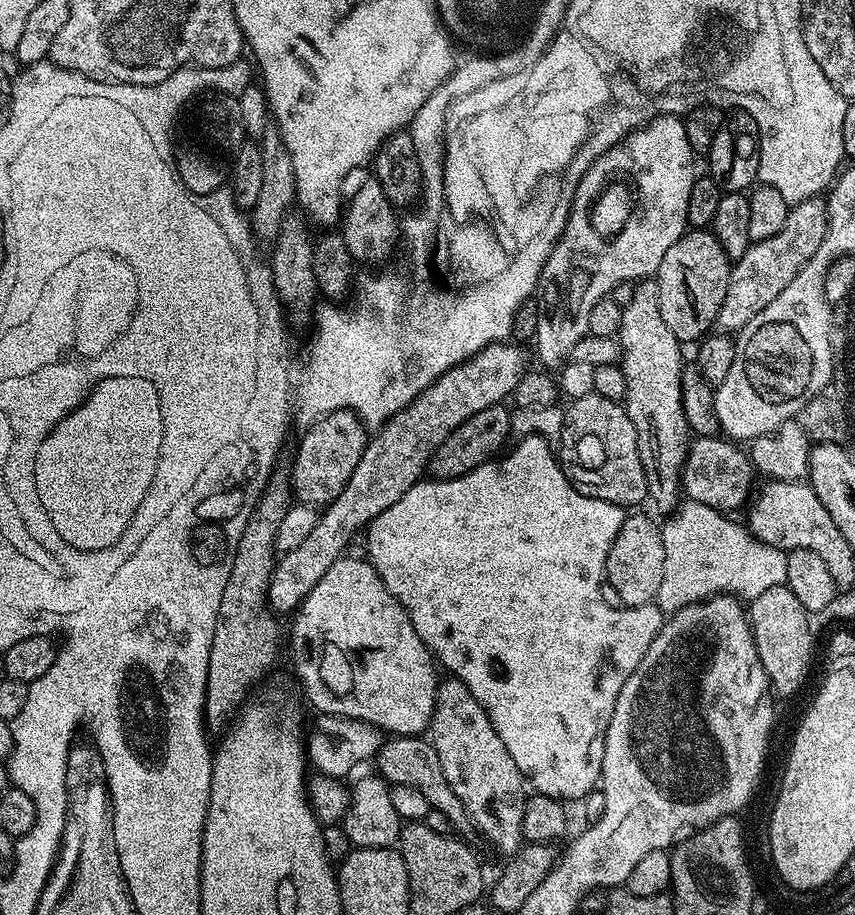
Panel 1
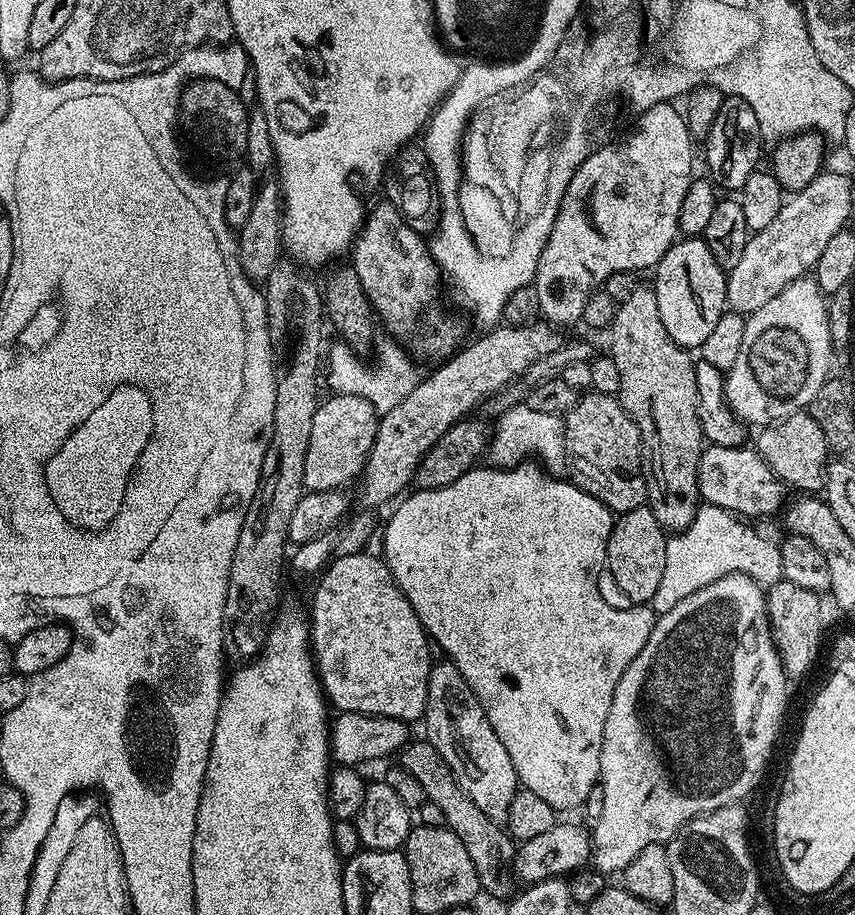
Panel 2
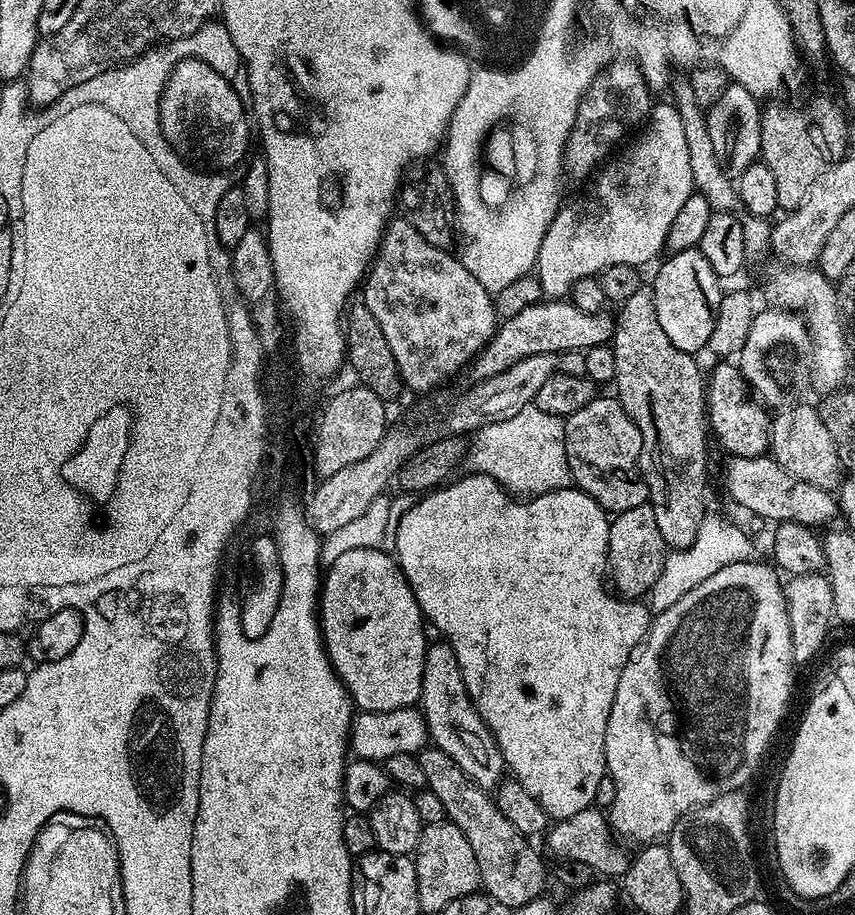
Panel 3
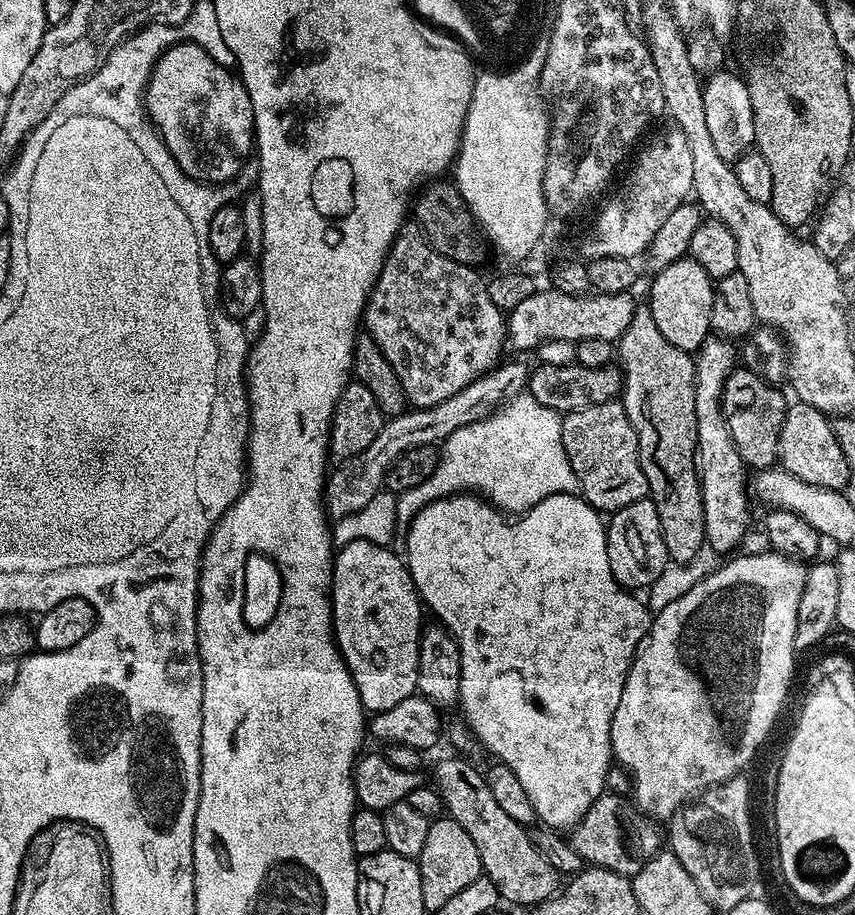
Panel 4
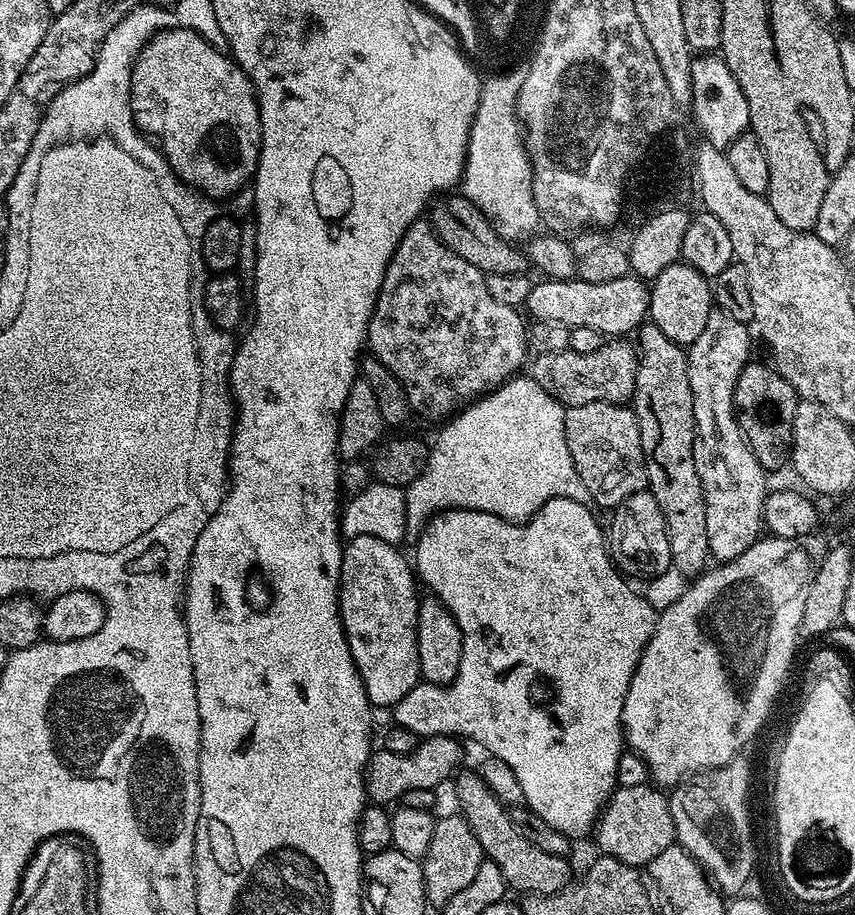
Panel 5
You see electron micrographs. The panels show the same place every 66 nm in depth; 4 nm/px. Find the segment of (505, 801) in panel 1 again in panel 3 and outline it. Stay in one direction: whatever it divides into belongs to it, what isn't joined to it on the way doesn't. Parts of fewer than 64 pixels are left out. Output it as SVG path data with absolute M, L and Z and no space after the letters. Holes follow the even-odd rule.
M440 638L437 641L437 644L429 643L424 655L422 690L418 701L428 728L428 739L435 747L441 748L479 788L495 789L506 776L504 755L466 690L462 666L458 666L458 654L454 654L447 640Z

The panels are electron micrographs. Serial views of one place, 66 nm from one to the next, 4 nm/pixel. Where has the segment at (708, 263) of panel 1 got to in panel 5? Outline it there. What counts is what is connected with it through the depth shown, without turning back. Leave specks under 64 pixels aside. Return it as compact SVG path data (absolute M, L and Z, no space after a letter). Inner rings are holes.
M677 262L666 266L666 270L662 270L662 274L658 274L655 280L651 281L650 295L648 297L648 315L651 323L656 324L658 330L662 330L662 334L666 334L666 338L670 338L670 342L681 346L692 344L694 338L698 338L698 334L702 334L702 329L706 326L706 318L710 318L710 314L713 311L714 301L709 277L703 276L702 273L694 270L688 264Z

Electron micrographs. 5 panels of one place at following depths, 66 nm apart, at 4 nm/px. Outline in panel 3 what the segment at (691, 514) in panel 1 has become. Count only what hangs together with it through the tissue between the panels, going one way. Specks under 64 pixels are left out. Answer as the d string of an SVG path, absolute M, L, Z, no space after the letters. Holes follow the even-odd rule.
M705 515L704 524L698 530L698 538L694 538L692 545L689 548L677 548L665 555L664 565L650 593L653 613L670 610L670 606L674 606L674 602L678 602L682 594L690 594L690 590L706 582L710 574L718 574L718 570L722 570L724 563L733 564L753 559L751 538L738 525L728 524L725 528L720 528L723 524L722 517Z

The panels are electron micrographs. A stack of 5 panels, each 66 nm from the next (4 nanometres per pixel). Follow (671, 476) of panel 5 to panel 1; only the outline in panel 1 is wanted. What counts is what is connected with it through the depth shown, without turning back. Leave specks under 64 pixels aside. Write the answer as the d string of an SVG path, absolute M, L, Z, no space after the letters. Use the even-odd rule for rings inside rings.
M645 278L635 285L631 301L622 307L622 326L618 333L620 341L620 359L622 374L626 374L626 394L622 401L630 422L638 434L638 454L648 483L648 500L656 503L656 508L663 514L676 511L682 500L682 473L684 459L688 457L690 429L682 406L682 374L686 367L684 356L680 353L681 341L666 326L662 319L662 310L658 302L658 286L655 279Z

